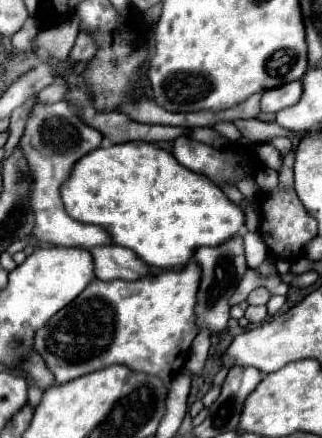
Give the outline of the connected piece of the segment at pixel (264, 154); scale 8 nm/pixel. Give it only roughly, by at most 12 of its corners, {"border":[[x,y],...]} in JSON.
{"border":[[261,143],[257,157],[263,165],[279,171],[281,155],[273,145]]}

